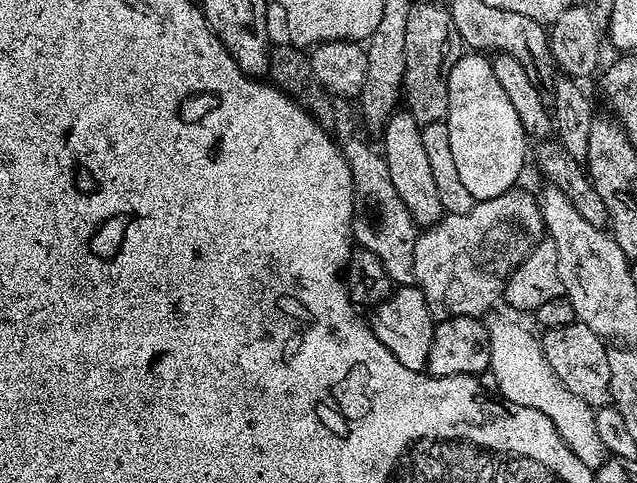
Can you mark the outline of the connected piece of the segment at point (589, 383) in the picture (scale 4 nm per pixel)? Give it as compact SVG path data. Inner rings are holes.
M576 320L567 327L544 330L540 342L547 363L551 365L551 370L555 371L564 388L579 395L592 407L605 407L610 404L611 370L607 363L608 348L606 342L599 335L595 335L595 331L591 331L591 327Z

